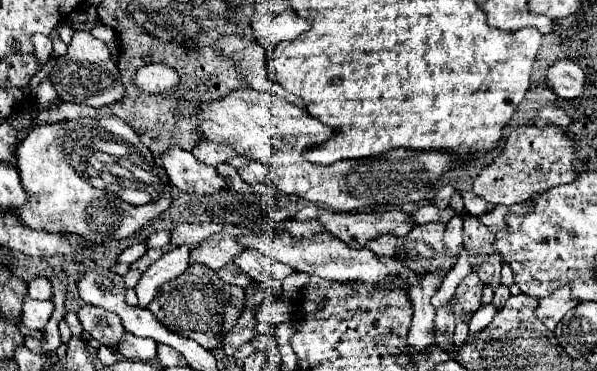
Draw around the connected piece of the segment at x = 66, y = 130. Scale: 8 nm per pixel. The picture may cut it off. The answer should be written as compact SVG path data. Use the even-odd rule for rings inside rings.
M115 116L105 118L75 118L49 126L33 126L17 146L17 168L21 184L29 194L29 202L21 206L17 216L35 230L67 232L103 244L105 240L121 240L137 232L141 226L157 218L171 204L171 182L165 168L157 162L153 152L139 140L139 136ZM97 158L107 172L135 182L151 180L151 194L159 194L145 206L131 206L113 192L91 188L75 164L79 160Z

